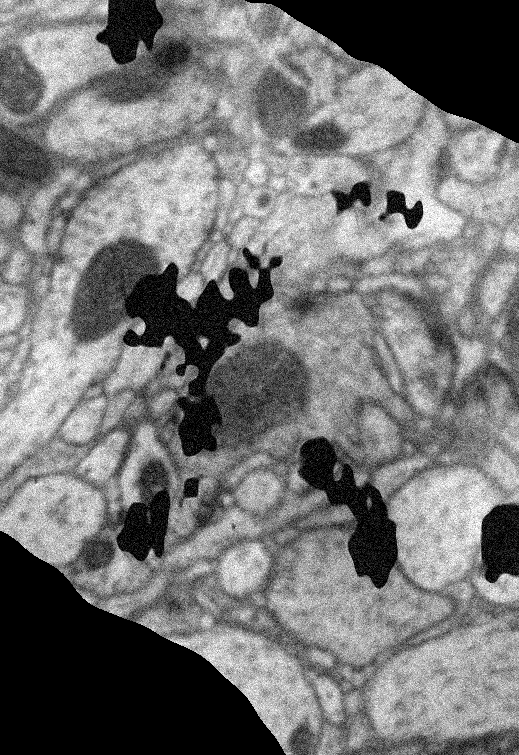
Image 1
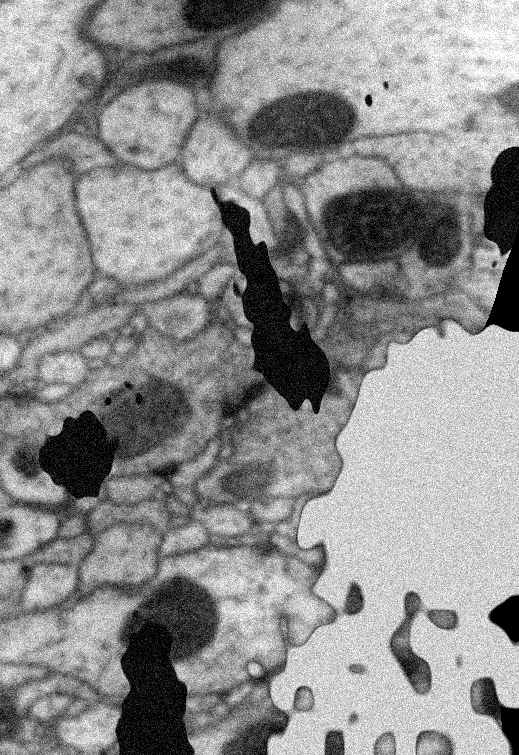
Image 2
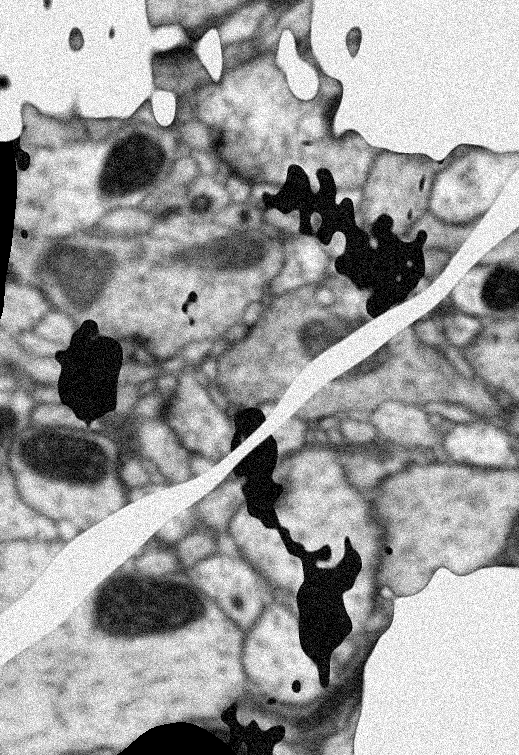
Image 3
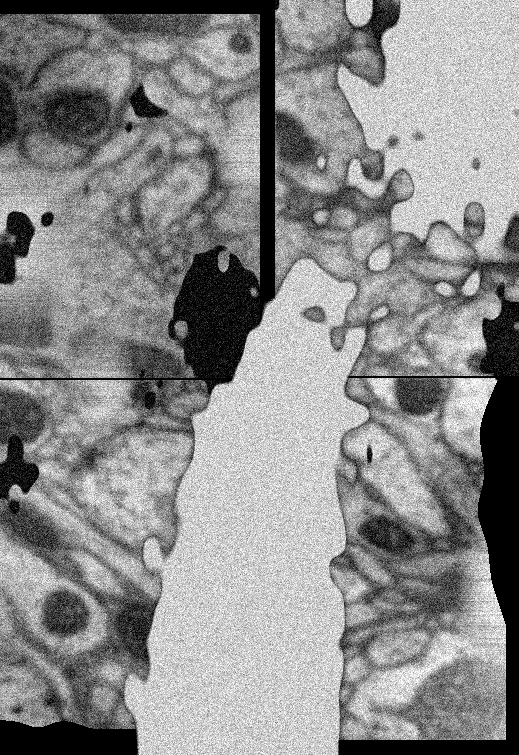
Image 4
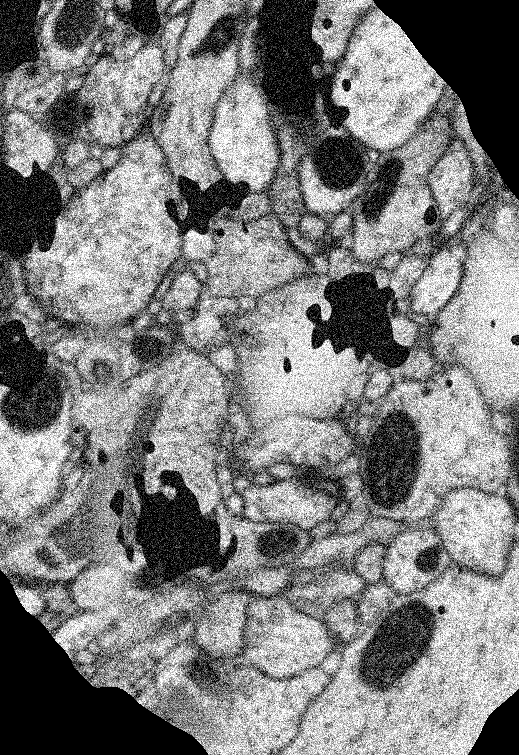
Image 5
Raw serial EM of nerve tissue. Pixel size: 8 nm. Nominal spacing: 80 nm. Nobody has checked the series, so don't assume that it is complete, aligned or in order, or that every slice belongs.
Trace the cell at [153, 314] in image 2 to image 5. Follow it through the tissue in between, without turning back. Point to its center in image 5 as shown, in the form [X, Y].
[292, 439]

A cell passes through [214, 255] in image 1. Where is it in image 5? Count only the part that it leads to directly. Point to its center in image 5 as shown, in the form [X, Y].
[182, 294]

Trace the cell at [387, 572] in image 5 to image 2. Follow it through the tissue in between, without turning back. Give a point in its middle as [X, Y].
[212, 155]

